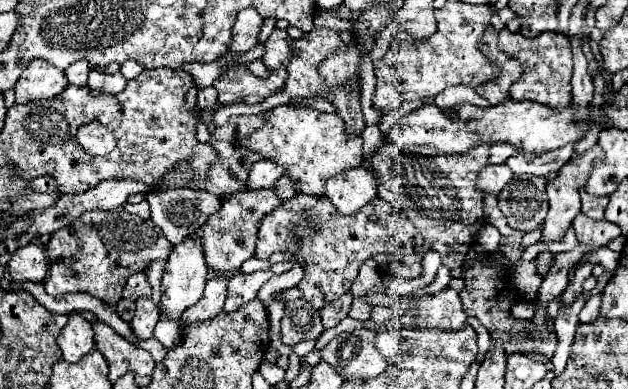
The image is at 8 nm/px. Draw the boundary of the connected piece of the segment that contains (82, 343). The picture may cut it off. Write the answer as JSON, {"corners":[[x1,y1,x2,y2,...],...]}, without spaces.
{"corners":[[69,314,67,326,61,330,57,344,61,348,63,360,69,364,79,362,85,354,89,354,95,348,93,342,93,328,91,322,87,322,81,314]]}

